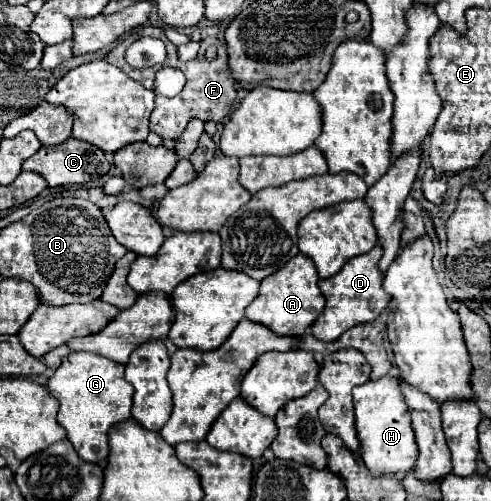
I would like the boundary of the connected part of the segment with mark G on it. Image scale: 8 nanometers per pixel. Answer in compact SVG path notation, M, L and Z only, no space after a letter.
M70 352L48 380L48 390L60 402L56 420L66 430L78 456L104 466L108 458L108 430L112 424L128 420L132 408L134 388L124 378L124 366L98 354Z

